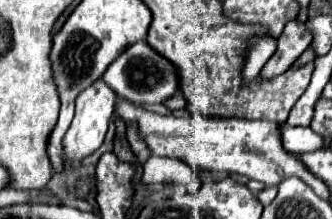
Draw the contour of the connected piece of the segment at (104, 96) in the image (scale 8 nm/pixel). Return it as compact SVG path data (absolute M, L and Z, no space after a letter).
M97 79L85 91L79 93L75 103L77 103L75 119L73 119L73 123L71 123L71 127L69 127L67 135L65 135L65 141L63 141L63 163L65 163L65 169L69 169L73 161L87 157L95 149L101 147L101 143L105 139L105 133L107 133L107 127L109 127L109 121L111 121L113 111L115 111L115 93L103 79Z

